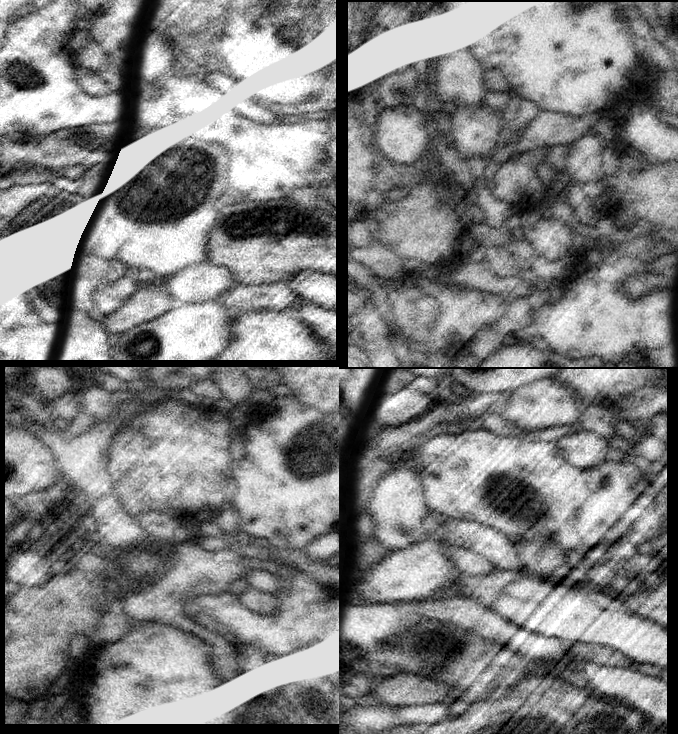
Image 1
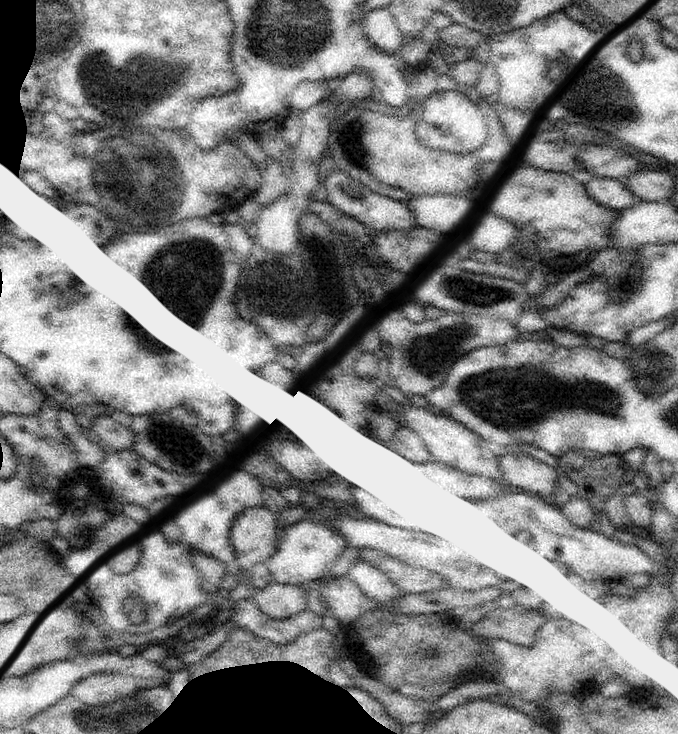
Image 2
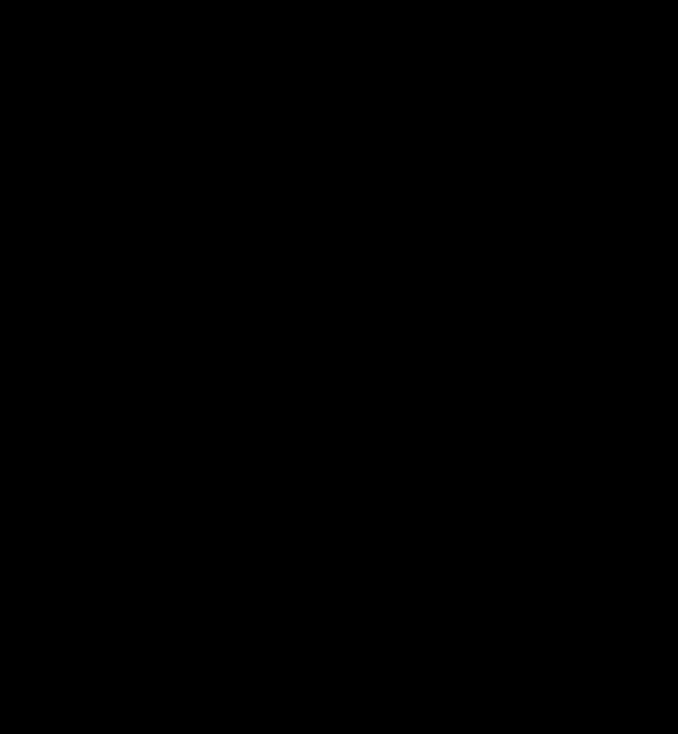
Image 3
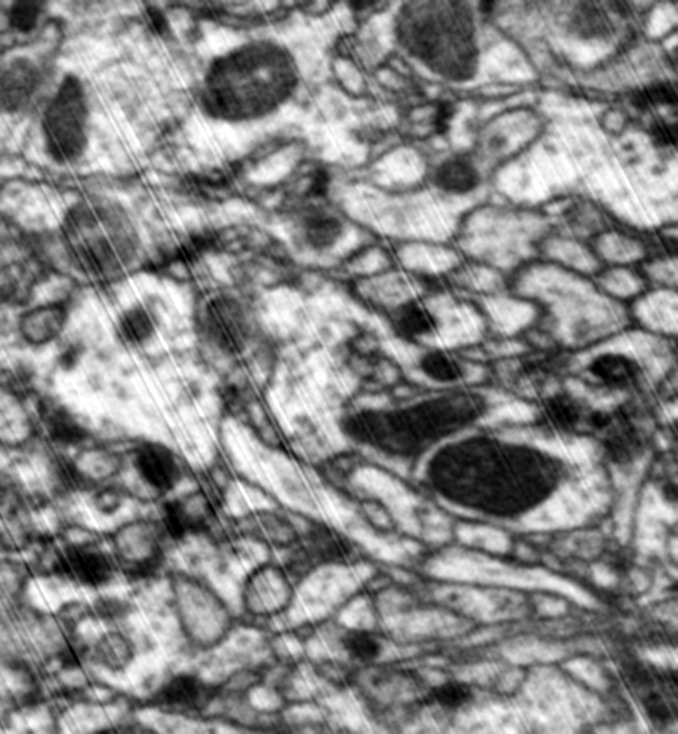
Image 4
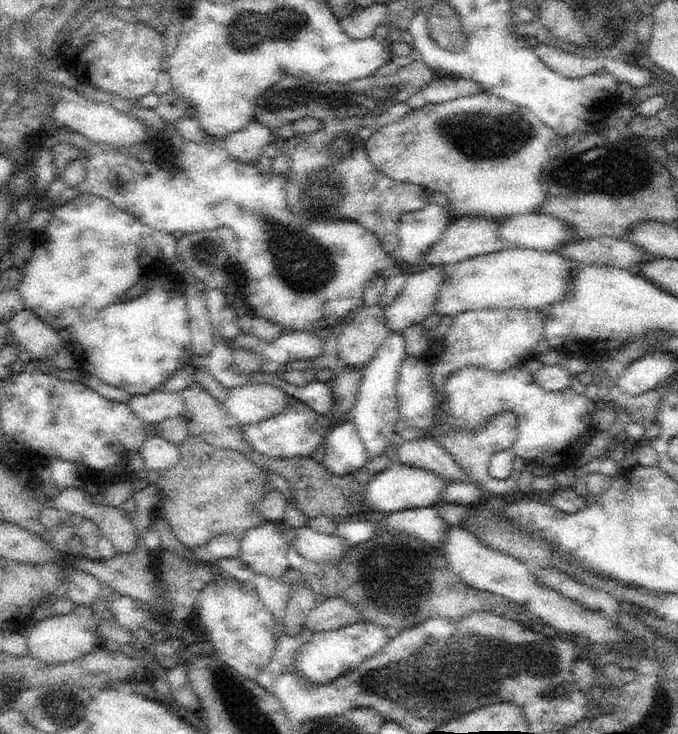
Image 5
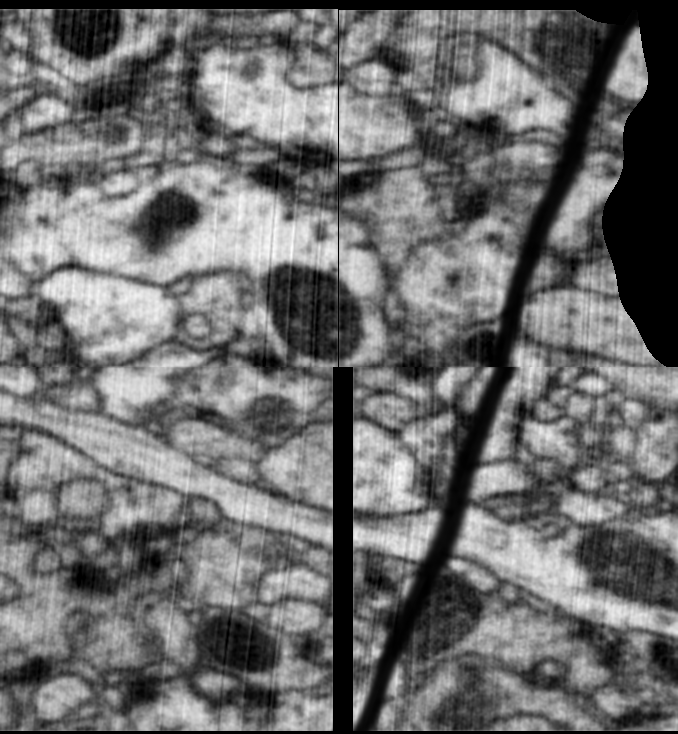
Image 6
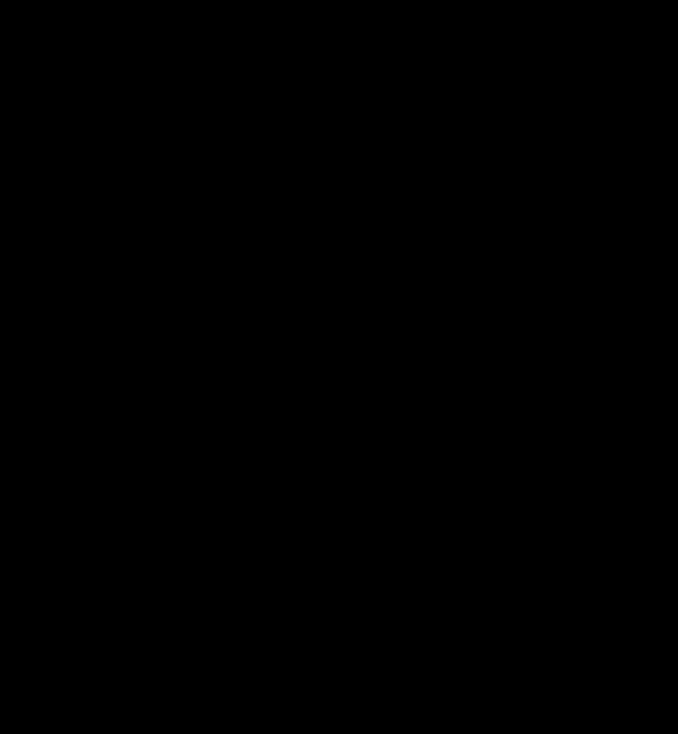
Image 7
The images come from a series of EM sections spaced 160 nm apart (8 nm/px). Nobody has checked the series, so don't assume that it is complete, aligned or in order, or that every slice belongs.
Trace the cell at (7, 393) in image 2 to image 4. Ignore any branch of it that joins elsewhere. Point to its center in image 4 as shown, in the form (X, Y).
(4, 413)

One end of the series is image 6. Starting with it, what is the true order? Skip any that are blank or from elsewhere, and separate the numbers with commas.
6, 5, 1, 4, 2

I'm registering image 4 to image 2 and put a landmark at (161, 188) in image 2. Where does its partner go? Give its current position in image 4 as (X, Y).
(122, 244)

